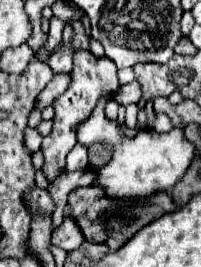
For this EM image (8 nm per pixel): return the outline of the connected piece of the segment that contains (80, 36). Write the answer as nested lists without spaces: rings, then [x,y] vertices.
[[[72,22],[72,28],[74,28],[74,48],[82,48],[82,50],[88,50],[90,46],[90,36],[86,34],[82,22]]]

